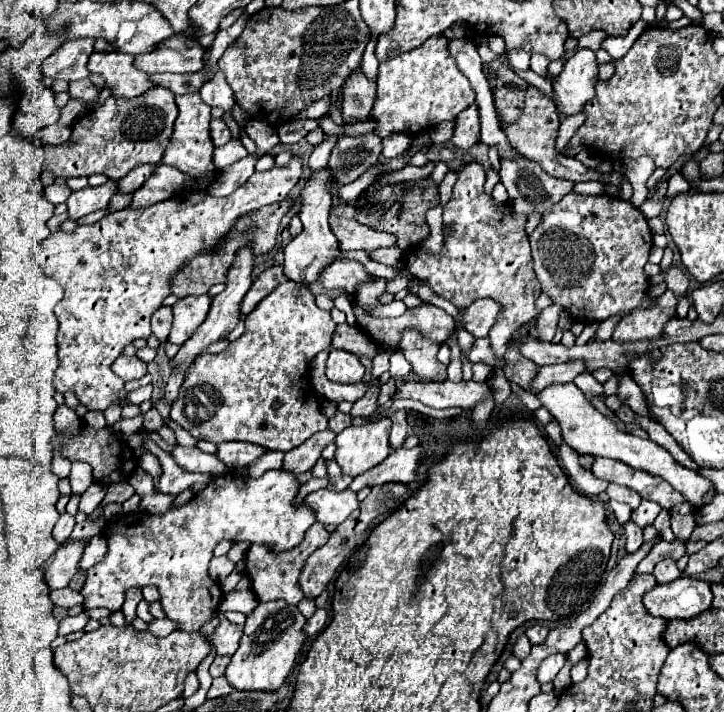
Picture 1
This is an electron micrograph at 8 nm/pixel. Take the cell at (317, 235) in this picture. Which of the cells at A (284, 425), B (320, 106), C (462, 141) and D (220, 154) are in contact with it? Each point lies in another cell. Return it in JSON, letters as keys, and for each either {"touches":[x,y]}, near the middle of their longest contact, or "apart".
{"A":{"touches":[298,282]},"B":"apart","C":"apart","D":"apart"}

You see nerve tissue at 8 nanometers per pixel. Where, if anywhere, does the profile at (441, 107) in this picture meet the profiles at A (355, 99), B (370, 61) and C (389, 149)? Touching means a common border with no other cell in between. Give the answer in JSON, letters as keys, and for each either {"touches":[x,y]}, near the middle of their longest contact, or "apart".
{"A":{"touches":[374,101]},"B":{"touches":[377,72]},"C":{"touches":[396,131]}}

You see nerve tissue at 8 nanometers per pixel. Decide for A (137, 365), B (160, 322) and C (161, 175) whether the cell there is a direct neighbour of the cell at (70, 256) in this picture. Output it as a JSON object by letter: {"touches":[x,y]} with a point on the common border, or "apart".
{"A":{"touches":[113,370]},"B":{"touches":[151,318]},"C":{"touches":[155,203]}}

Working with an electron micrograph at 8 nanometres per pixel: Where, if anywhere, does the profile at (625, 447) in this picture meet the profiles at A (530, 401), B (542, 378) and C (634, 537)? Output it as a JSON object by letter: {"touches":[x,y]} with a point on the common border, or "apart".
{"A":{"touches":[539,400]},"B":{"touches":[554,383]},"C":"apart"}

